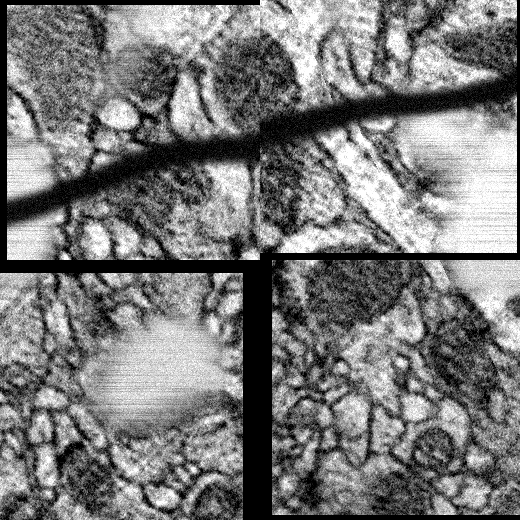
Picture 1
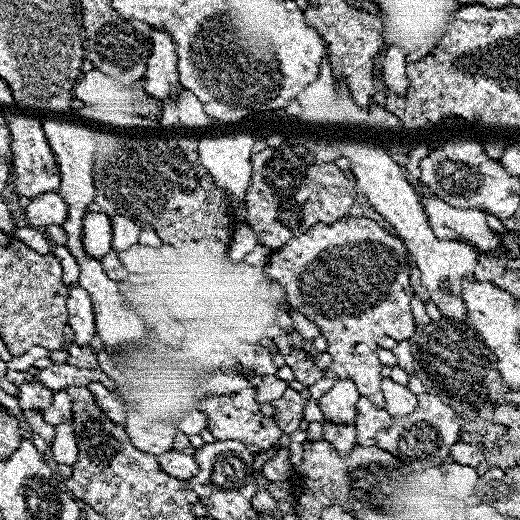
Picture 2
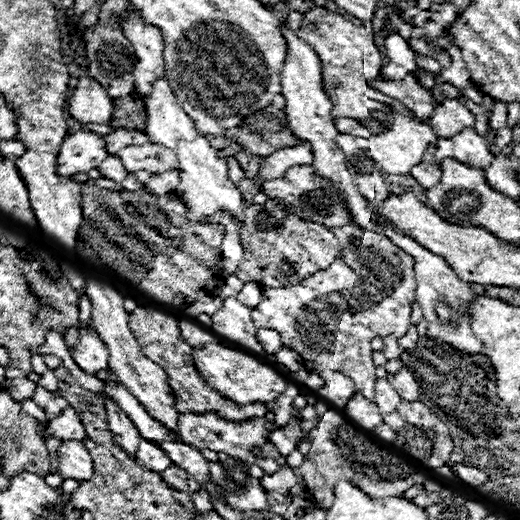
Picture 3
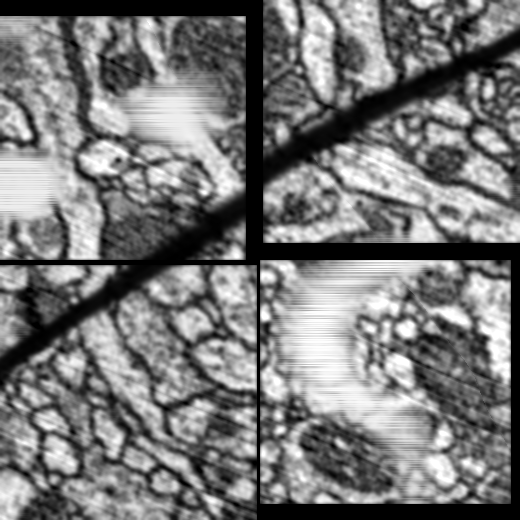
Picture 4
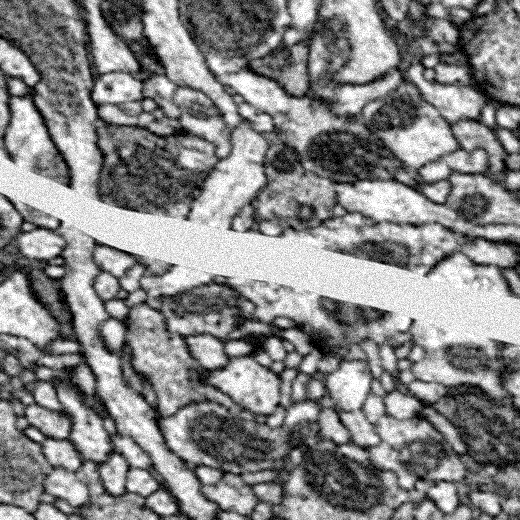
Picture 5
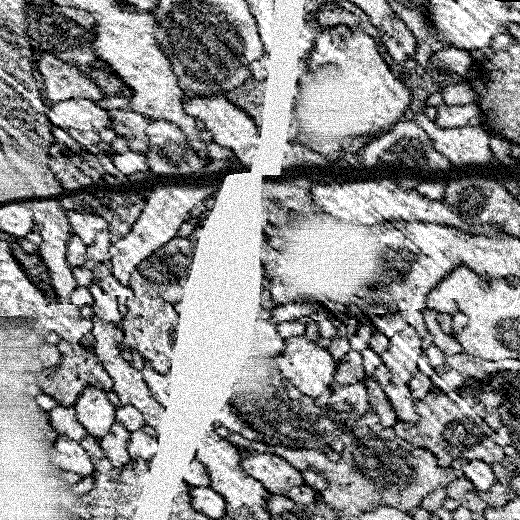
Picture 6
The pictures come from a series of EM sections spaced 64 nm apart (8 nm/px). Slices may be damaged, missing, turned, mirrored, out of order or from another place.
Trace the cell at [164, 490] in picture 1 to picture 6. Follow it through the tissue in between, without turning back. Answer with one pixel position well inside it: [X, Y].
[195, 474]

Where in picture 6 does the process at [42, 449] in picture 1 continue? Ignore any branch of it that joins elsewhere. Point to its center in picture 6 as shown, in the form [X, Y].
[67, 455]

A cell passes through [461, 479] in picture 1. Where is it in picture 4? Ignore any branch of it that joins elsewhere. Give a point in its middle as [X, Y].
[416, 481]

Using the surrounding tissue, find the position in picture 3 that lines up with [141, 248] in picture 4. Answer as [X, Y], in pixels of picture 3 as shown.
[114, 238]

